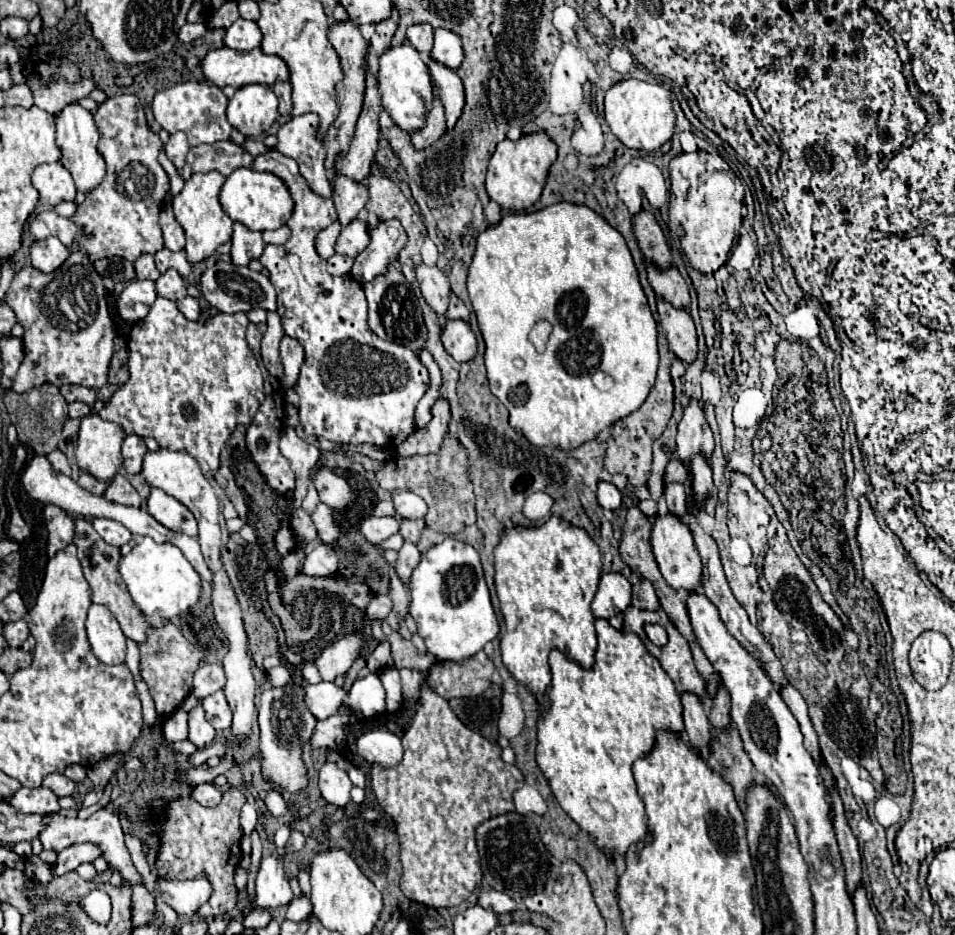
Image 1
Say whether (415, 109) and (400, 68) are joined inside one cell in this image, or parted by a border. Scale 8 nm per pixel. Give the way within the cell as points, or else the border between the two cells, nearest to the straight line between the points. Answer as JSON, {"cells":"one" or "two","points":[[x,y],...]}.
{"cells":"one","points":[[402,89]]}

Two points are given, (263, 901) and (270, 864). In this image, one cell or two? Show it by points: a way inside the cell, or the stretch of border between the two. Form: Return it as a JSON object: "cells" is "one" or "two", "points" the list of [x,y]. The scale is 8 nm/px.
{"cells":"one","points":[[268,889]]}

